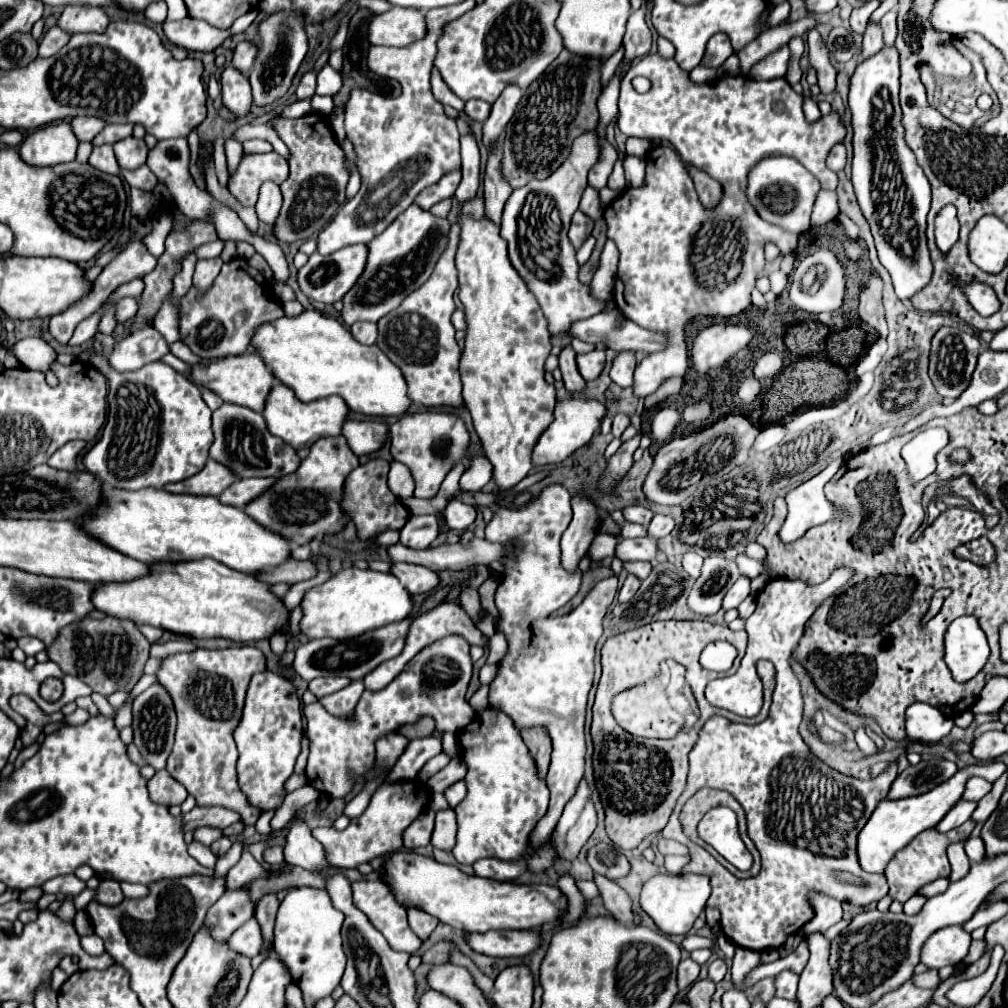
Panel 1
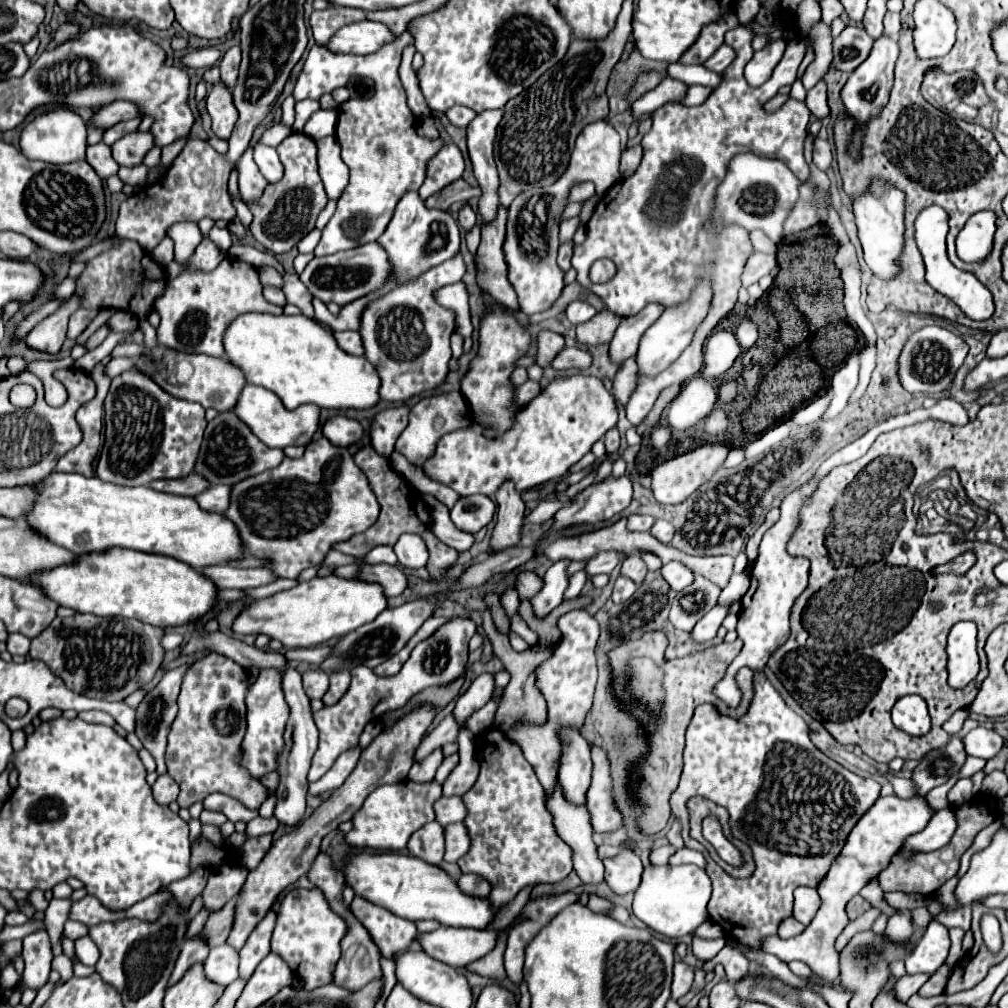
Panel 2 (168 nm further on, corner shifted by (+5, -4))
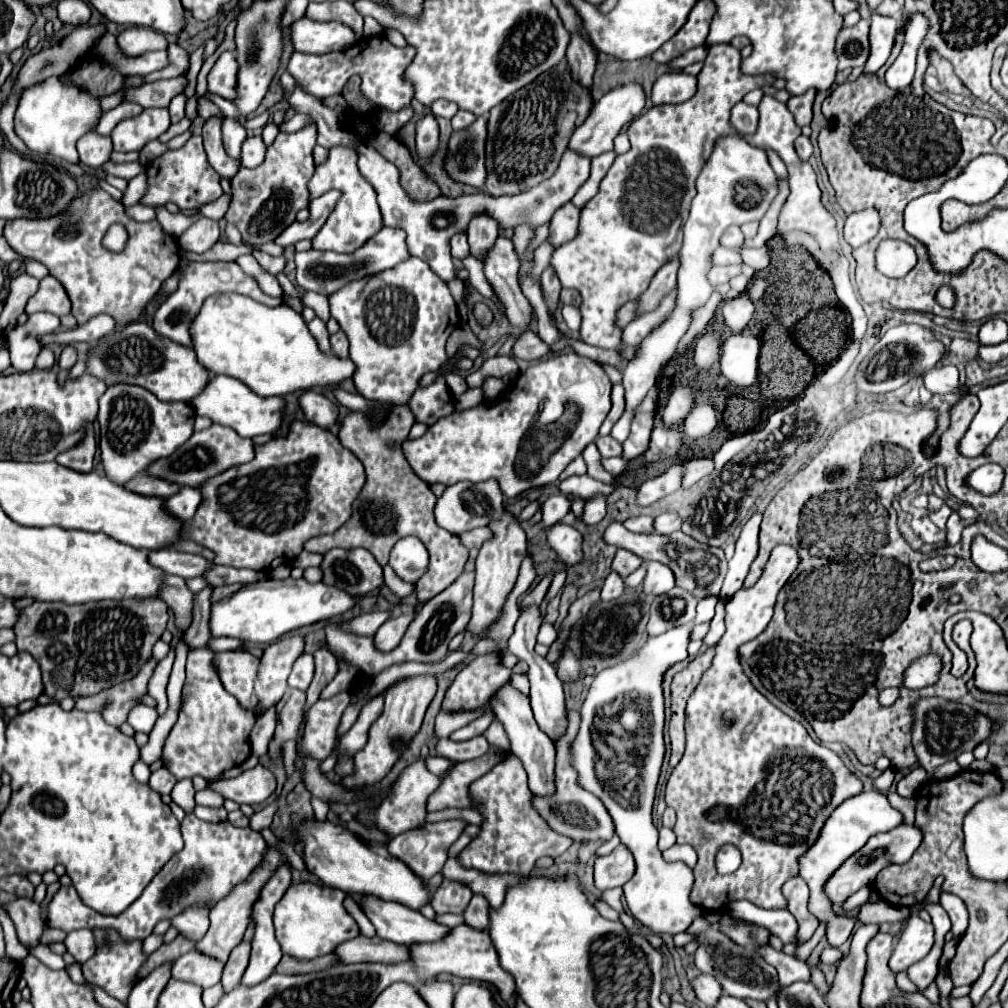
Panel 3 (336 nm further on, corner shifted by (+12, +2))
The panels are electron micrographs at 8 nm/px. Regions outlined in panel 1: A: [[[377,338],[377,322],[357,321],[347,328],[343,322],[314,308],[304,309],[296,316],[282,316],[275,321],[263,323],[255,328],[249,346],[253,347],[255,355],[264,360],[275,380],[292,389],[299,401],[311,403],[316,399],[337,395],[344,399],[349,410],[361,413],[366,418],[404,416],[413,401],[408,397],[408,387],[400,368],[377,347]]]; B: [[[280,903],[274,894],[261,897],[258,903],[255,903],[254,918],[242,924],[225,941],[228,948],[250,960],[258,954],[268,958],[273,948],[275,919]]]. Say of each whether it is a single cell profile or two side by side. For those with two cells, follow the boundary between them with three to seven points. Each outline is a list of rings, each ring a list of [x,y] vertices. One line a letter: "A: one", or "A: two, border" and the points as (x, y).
A: two, border (349, 328), (349, 333), (362, 344), (374, 344)
B: two, border (255, 917), (262, 936), (259, 953)

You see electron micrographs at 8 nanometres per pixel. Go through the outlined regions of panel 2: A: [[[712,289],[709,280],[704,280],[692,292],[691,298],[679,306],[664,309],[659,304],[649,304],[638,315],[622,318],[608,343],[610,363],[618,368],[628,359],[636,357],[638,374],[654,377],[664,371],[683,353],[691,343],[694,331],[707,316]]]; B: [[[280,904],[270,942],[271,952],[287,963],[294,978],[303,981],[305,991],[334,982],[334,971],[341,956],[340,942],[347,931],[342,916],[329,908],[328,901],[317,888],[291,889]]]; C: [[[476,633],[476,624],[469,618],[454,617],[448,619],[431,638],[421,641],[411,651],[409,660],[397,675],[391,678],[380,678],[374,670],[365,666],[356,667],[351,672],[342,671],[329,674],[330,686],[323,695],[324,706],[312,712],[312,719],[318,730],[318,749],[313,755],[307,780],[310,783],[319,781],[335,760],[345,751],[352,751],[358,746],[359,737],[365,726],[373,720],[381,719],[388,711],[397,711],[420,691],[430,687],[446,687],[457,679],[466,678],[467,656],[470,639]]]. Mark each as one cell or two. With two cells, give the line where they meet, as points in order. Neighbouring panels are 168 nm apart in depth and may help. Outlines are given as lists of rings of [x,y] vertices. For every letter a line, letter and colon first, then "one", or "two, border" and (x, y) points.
A: two, border (664, 309), (639, 338), (636, 356)
B: one
C: two, border (349, 672), (350, 682), (342, 697), (333, 704), (324, 706)

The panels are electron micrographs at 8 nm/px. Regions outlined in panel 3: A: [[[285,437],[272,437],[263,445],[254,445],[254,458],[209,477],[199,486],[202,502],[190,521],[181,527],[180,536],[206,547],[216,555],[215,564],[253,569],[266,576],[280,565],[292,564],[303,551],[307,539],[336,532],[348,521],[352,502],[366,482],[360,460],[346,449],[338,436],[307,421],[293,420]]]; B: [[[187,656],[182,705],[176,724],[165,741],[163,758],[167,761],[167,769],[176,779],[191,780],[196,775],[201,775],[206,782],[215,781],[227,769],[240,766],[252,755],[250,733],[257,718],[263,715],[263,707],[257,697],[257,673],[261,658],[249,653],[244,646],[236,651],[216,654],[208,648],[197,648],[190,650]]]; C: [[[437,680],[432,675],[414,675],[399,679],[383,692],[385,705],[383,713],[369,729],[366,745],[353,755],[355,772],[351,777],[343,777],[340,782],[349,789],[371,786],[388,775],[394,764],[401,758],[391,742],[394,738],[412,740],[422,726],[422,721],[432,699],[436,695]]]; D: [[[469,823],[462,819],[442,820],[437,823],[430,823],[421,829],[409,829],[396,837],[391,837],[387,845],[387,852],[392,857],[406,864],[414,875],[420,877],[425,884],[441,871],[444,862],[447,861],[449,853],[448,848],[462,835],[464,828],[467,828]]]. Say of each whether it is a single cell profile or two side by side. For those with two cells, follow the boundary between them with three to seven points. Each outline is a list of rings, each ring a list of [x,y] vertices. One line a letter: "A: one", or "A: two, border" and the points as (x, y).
A: one
B: two, border (215, 654), (212, 665), (220, 683), (241, 707), (257, 717)
C: one
D: one

